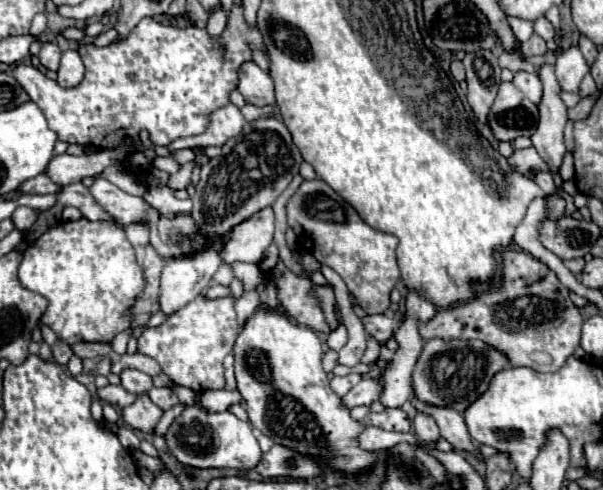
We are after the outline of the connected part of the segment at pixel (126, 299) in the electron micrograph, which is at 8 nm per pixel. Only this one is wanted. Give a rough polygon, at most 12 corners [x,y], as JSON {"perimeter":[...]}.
{"perimeter":[[113,221],[55,223],[19,283],[63,343],[111,343],[145,275]]}

